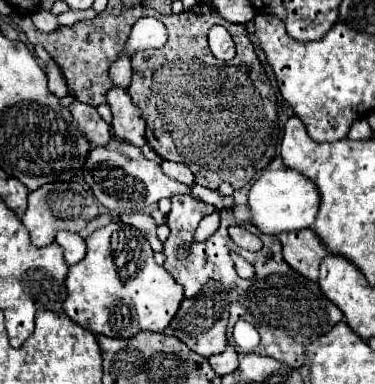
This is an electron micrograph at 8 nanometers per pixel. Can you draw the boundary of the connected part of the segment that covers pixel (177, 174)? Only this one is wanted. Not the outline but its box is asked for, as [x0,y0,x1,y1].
[161,162,193,186]

